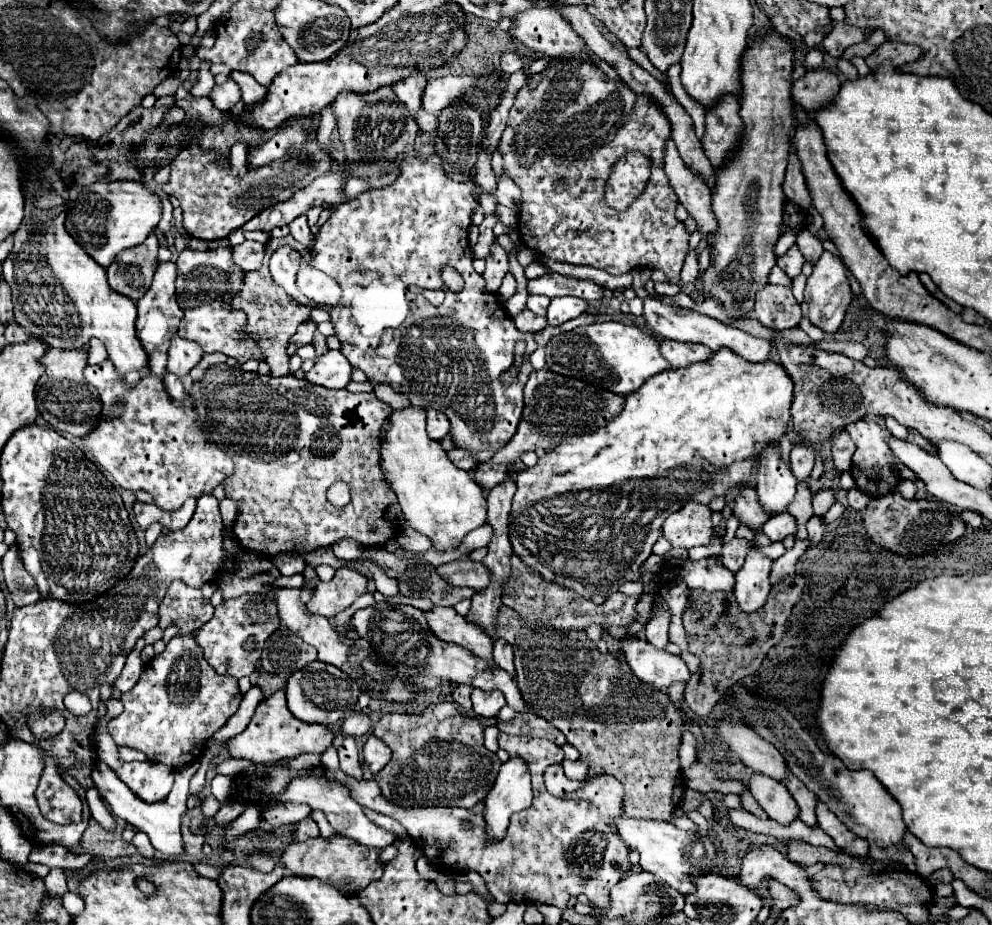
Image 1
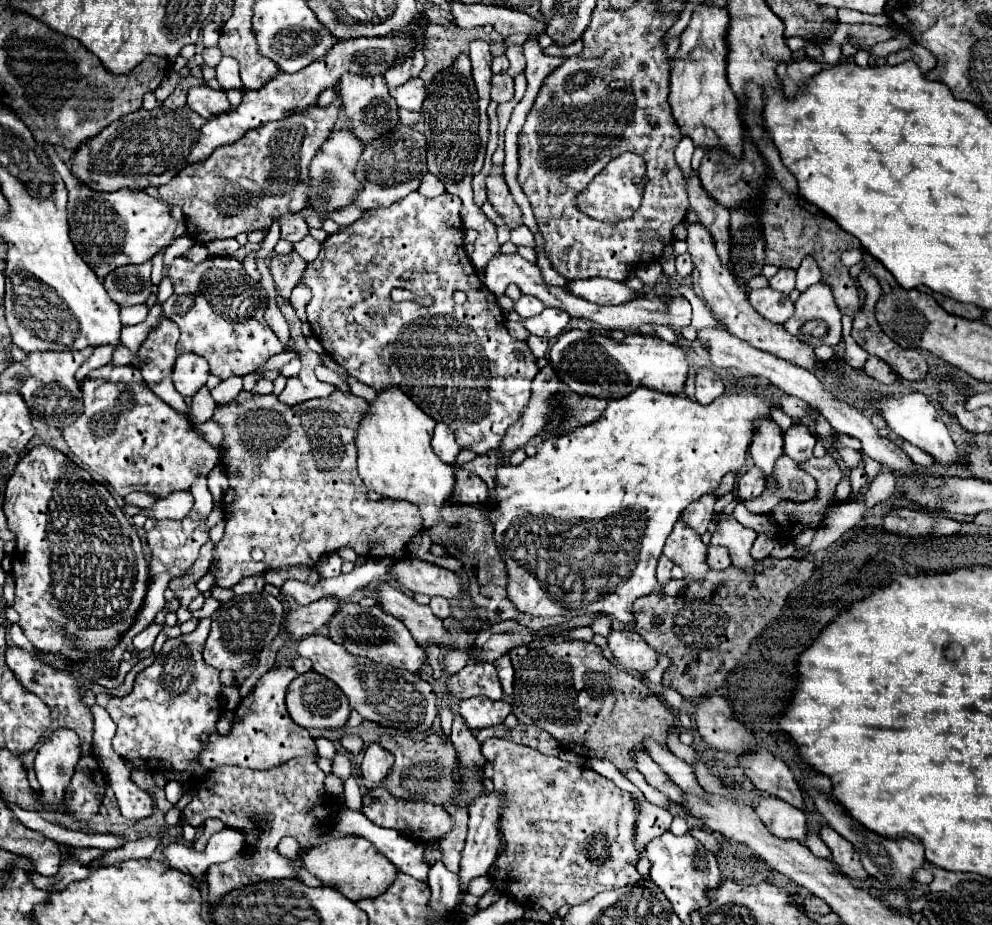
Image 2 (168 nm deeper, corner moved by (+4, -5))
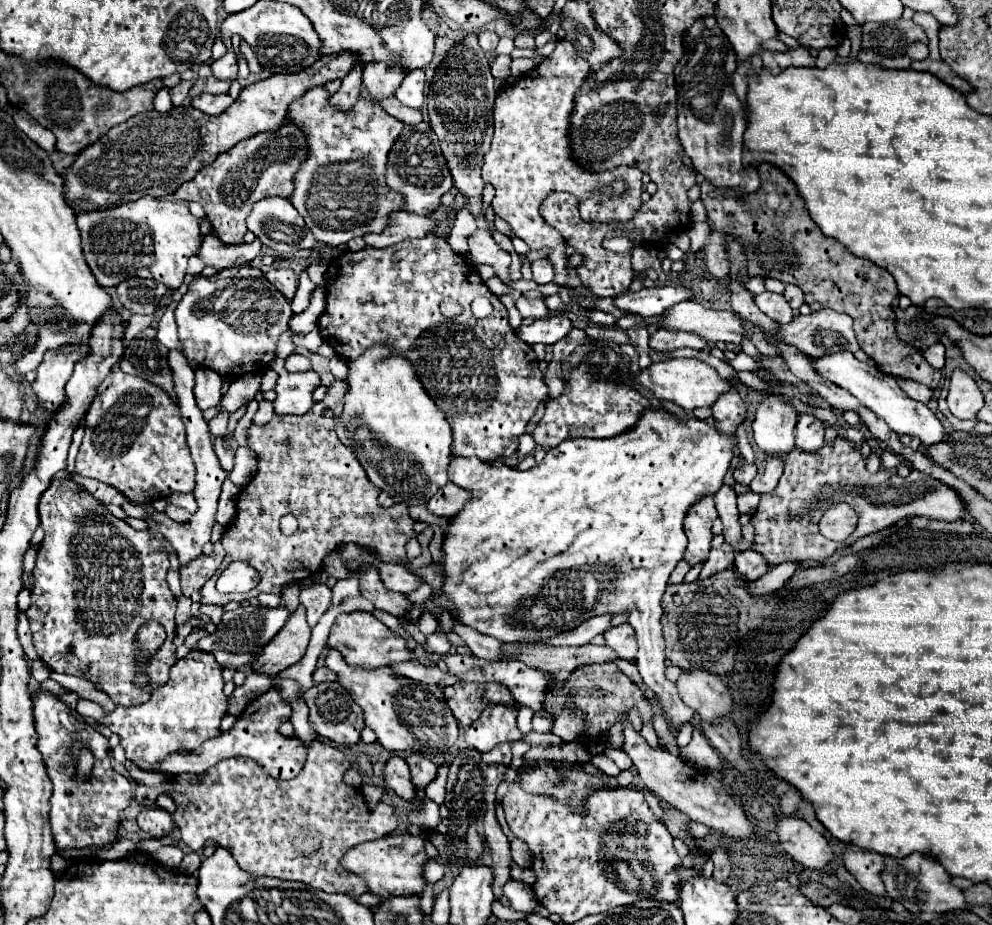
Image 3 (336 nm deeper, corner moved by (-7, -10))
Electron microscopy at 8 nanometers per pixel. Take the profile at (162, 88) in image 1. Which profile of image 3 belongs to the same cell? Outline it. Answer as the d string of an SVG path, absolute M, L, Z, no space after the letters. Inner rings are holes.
M180 81L176 87L170 89L170 97L174 105L182 105L184 99L188 97L188 89L192 87L192 81Z

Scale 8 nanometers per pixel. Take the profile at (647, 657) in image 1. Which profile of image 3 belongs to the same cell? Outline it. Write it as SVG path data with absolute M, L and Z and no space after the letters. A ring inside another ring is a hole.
M624 623L620 627L610 627L604 633L604 637L606 637L606 645L610 649L614 649L620 659L626 659L626 661L634 661L636 659L638 641L636 641L634 629L628 623Z

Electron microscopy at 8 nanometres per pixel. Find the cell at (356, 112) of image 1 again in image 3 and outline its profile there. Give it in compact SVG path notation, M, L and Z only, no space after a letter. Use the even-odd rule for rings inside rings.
M366 63L362 73L362 83L368 89L374 103L380 103L382 99L388 99L394 95L394 91L400 87L400 81L404 79L402 69L392 69L384 63Z

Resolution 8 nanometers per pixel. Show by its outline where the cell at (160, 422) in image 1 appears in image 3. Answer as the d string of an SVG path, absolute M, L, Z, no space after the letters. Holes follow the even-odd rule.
M120 369L110 371L98 385L92 407L86 413L76 469L84 477L116 487L130 501L142 505L178 491L194 491L194 463L174 399L144 377L128 375Z

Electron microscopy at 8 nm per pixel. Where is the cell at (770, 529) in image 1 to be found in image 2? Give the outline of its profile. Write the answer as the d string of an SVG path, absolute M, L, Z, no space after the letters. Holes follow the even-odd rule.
M759 534L757 540L755 540L755 544L753 544L753 548L751 548L751 556L753 556L753 560L763 560L763 558L767 558L767 556L771 554L775 542L777 542L775 536Z

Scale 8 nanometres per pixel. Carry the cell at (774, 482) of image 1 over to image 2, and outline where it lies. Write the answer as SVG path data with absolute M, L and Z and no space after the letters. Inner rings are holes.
M761 420L757 432L753 432L753 444L749 452L755 460L755 466L771 476L777 458L783 454L783 430L773 420Z

